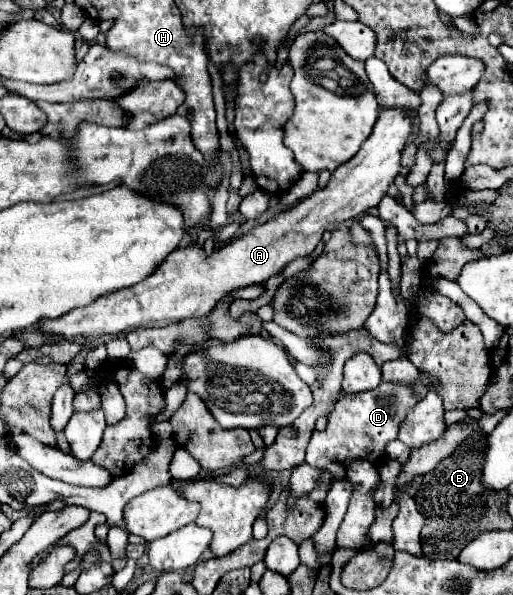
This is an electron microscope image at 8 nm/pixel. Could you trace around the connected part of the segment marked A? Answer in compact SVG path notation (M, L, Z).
M385 106L373 128L373 134L367 138L353 160L333 172L325 188L315 190L299 204L279 212L251 232L233 238L225 246L215 248L211 254L207 254L201 244L187 244L175 250L167 262L147 280L141 280L131 288L99 296L99 300L91 302L89 306L73 308L55 320L41 318L37 322L37 332L43 336L59 338L53 342L71 340L75 336L93 340L103 334L119 334L139 326L149 326L151 322L181 322L185 318L207 316L227 294L245 286L263 284L271 276L279 274L291 260L309 256L325 230L331 230L337 224L363 214L367 208L377 206L393 180L399 176L401 152L413 134L411 124L413 110Z

